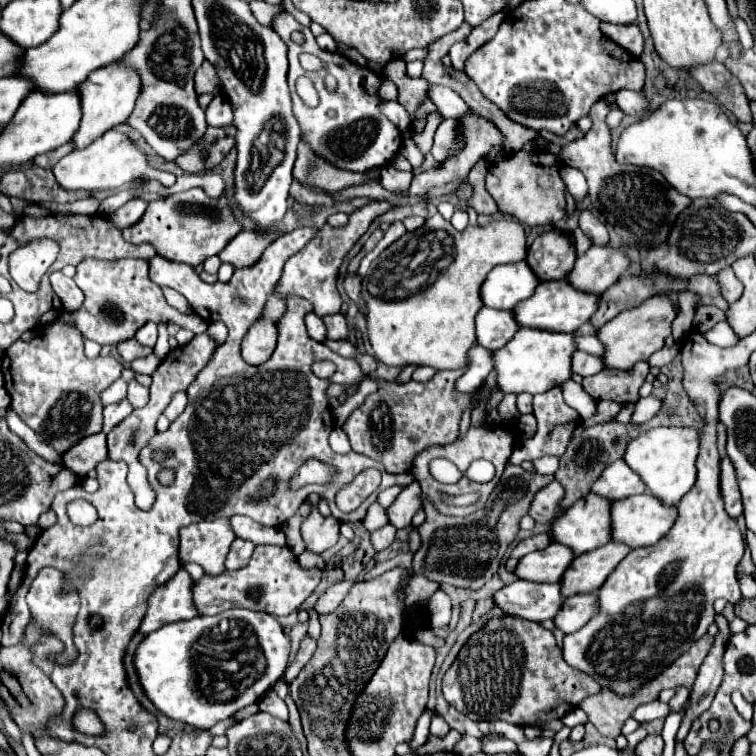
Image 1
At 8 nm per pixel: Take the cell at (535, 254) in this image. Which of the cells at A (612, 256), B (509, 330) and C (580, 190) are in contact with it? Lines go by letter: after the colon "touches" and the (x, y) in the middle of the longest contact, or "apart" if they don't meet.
A: touches (573, 266)
B: apart
C: apart

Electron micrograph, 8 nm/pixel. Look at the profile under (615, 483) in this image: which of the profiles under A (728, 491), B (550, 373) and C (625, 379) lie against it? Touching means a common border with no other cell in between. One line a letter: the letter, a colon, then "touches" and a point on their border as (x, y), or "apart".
A: apart
B: apart
C: apart

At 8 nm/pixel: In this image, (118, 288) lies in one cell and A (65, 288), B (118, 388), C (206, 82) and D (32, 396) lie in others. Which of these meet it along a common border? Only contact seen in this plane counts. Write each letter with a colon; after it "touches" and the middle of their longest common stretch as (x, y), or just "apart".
A: touches (81, 292)
B: apart
C: apart
D: touches (78, 331)

